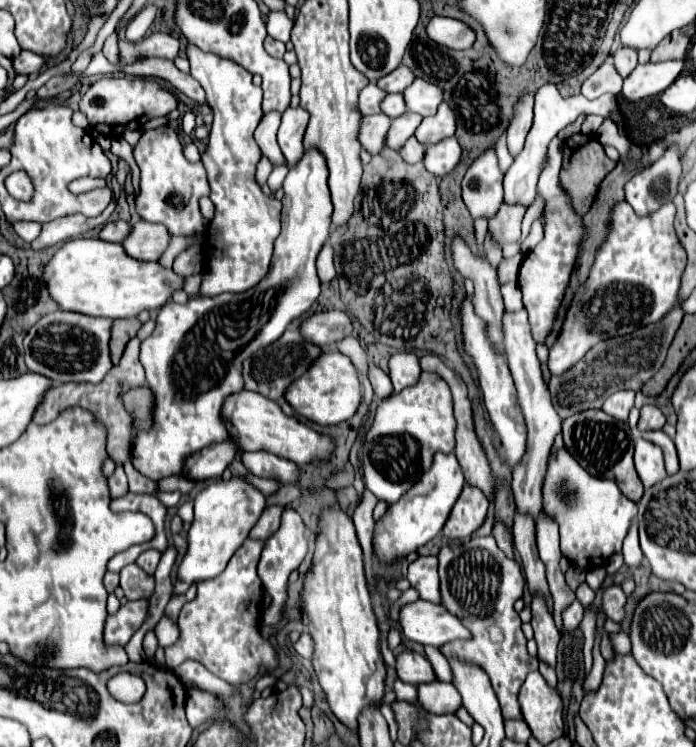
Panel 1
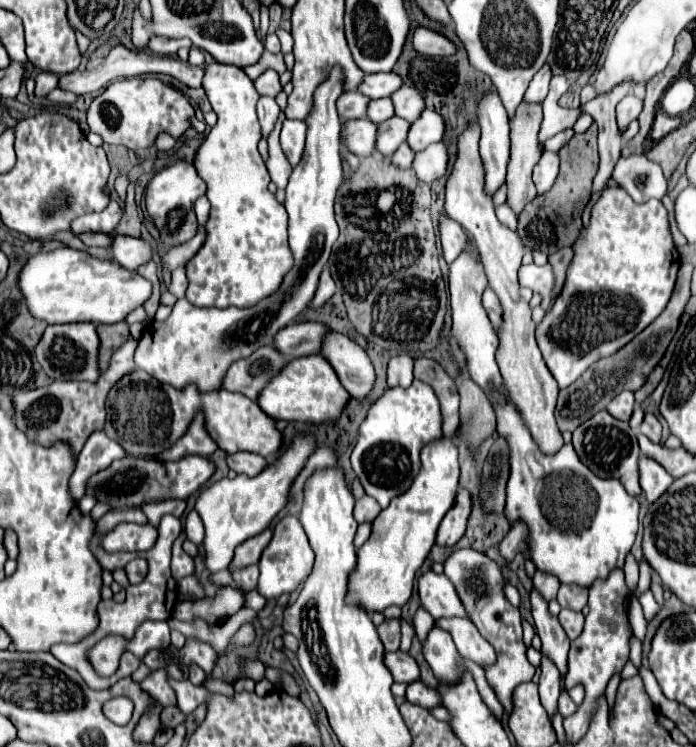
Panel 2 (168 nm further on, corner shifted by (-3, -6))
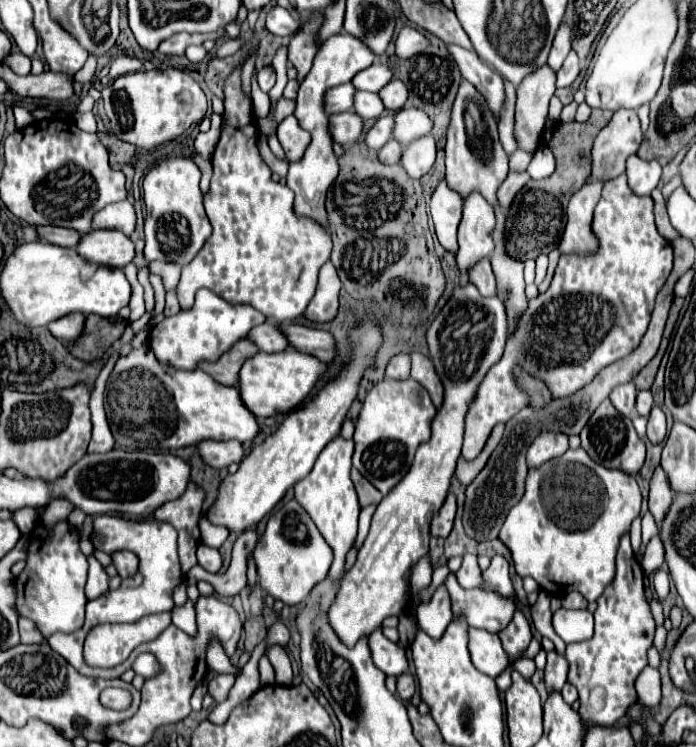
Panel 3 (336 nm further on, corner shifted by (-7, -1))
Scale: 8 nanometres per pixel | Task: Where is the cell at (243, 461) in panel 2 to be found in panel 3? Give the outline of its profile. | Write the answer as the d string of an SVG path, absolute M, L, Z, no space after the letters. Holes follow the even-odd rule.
M201 441L197 445L199 457L203 459L205 465L223 469L229 467L231 463L239 463L243 459L243 447L239 441Z

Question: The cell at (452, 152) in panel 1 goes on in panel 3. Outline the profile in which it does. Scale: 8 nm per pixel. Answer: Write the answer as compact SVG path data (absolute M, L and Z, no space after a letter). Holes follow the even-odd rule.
M431 135L419 137L411 145L407 145L401 153L401 165L413 179L421 179L435 163L435 139Z

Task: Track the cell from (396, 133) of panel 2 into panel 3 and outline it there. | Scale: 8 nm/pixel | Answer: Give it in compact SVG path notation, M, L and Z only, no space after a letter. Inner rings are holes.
M393 113L379 117L373 127L365 133L365 145L369 145L369 149L379 151L389 139L391 139L391 129L393 129Z

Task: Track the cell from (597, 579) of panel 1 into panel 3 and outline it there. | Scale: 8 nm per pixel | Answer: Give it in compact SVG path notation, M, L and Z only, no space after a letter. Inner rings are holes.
M629 533L621 537L615 557L615 577L597 599L595 635L581 643L571 643L565 649L569 663L567 681L579 691L579 713L587 721L611 725L637 703L635 679L647 667L647 651L653 645L655 621L643 591L643 569L631 549Z

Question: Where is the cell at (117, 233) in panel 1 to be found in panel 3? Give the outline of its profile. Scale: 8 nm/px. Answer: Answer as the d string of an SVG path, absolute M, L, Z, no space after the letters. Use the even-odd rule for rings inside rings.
M39 225L35 227L39 239L43 241L51 241L53 245L59 245L59 247L75 247L79 243L79 233L73 231L73 229L63 229L63 227L49 227L49 225Z

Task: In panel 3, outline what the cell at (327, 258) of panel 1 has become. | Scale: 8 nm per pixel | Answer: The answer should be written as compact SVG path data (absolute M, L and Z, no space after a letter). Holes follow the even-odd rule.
M327 261L319 271L319 285L317 291L307 305L307 311L303 313L305 319L315 323L327 323L333 321L337 315L337 297L339 297L341 281L337 277L337 271L333 269L333 263Z

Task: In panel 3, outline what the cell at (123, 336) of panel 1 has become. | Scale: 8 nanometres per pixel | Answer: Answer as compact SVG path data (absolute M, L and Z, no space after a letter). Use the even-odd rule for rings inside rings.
M87 315L85 317L85 329L77 341L61 341L69 353L81 361L93 361L101 359L103 353L111 347L113 341L117 341L125 329L127 321L121 317L99 317L99 315Z

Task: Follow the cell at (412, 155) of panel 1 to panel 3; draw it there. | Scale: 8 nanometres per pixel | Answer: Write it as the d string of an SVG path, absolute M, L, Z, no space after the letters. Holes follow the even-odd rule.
M389 139L389 141L381 147L381 151L379 151L377 155L379 155L379 161L381 161L381 163L391 165L391 163L399 163L399 159L401 159L401 157L399 157L401 151L403 151L403 147L397 145L395 139Z

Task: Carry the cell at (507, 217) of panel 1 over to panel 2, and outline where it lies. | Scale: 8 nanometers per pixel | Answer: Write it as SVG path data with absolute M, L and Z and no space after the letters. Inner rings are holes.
M519 104L517 116L511 124L513 124L513 130L511 130L511 160L509 160L509 168L507 168L507 204L515 214L521 214L521 210L529 202L533 202L533 198L537 196L531 176L533 176L535 164L541 158L541 152L537 146L537 132L541 126L541 106Z

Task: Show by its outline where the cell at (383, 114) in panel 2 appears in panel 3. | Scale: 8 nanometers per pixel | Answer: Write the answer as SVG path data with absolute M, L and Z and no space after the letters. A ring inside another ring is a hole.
M357 91L357 97L353 99L353 109L363 119L377 119L385 111L379 95L369 91Z

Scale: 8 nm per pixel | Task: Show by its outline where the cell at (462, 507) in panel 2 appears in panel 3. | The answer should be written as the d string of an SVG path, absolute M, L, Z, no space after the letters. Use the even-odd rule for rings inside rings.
M449 493L447 499L445 499L445 503L441 505L441 509L437 511L437 515L431 521L431 535L435 535L435 537L447 537L451 533L451 529L453 529L455 511L457 511L455 495Z

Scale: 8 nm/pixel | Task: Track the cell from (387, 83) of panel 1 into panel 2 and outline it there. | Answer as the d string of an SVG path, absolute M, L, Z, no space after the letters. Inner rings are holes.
M395 72L367 74L365 80L363 80L363 84L359 86L359 92L363 92L369 98L383 98L383 96L391 96L401 86L403 86L401 76L395 74Z

